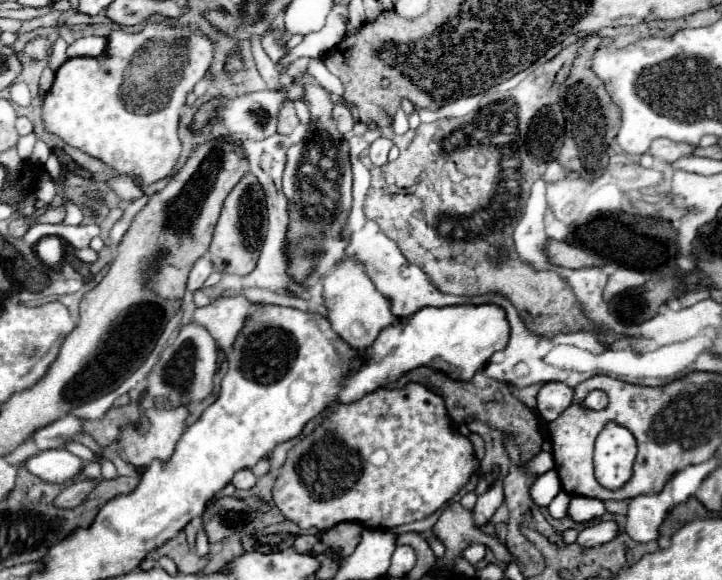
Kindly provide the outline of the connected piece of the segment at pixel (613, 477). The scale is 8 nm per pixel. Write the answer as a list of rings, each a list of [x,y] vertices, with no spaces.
[[[609,422],[595,442],[595,478],[601,486],[615,490],[631,478],[637,444],[631,432],[615,422]]]

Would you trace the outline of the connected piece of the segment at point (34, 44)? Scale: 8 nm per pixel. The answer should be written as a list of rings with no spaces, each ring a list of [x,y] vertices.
[[[37,36],[33,40],[29,40],[23,48],[23,54],[29,58],[29,60],[43,60],[51,54],[51,42],[43,36]]]

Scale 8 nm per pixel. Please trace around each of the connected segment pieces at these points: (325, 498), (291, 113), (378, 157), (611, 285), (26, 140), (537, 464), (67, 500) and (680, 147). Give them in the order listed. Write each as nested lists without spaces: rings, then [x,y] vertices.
[[[407,384],[403,390],[379,388],[379,390],[363,396],[357,402],[331,406],[331,412],[325,414],[323,424],[313,434],[309,434],[307,438],[303,438],[289,452],[289,456],[287,456],[283,468],[281,468],[281,474],[279,474],[279,478],[277,478],[275,486],[273,486],[273,502],[285,514],[287,520],[293,520],[301,528],[315,526],[319,530],[327,530],[327,528],[331,528],[333,524],[339,524],[339,522],[359,522],[361,526],[365,526],[369,530],[385,530],[385,528],[395,528],[395,526],[409,524],[409,522],[415,522],[415,520],[423,520],[429,514],[433,514],[439,508],[443,508],[459,492],[459,488],[467,482],[467,478],[471,474],[475,474],[475,468],[477,468],[477,460],[473,456],[471,442],[467,440],[467,436],[461,436],[461,434],[457,434],[457,432],[451,430],[451,422],[447,418],[445,404],[443,404],[443,400],[437,394],[433,394],[431,390],[427,390],[421,384]]]
[[[289,100],[285,106],[283,106],[283,110],[281,110],[281,114],[279,114],[279,132],[281,134],[289,134],[295,126],[299,124],[299,120],[297,120],[297,114],[295,114],[295,110],[293,110],[293,102]]]
[[[377,138],[377,140],[371,144],[371,148],[369,148],[369,158],[371,158],[371,162],[373,162],[375,166],[387,164],[387,154],[389,154],[391,146],[393,146],[393,142],[391,142],[389,138]]]
[[[621,266],[609,276],[609,282],[605,286],[605,300],[611,300],[615,294],[619,294],[627,288],[641,286],[641,284],[645,284],[645,280],[647,280],[647,276],[641,270],[631,270],[631,268]]]
[[[31,132],[31,134],[27,134],[27,136],[23,136],[23,138],[19,140],[19,144],[17,144],[17,150],[19,150],[19,156],[21,156],[23,160],[27,160],[27,158],[31,156],[31,152],[33,152],[33,146],[35,146],[35,140],[37,140],[35,132]]]
[[[539,452],[529,464],[525,464],[525,470],[531,474],[537,474],[537,476],[541,476],[553,468],[555,468],[555,462],[553,462],[553,456],[549,452]]]
[[[79,478],[79,480],[75,480],[71,486],[67,486],[67,488],[61,490],[61,494],[55,498],[55,504],[57,504],[59,508],[75,508],[75,506],[79,506],[79,504],[87,498],[87,494],[89,494],[97,484],[99,484],[99,480]]]
[[[657,138],[657,140],[651,142],[647,154],[651,154],[653,158],[659,158],[663,162],[675,162],[681,156],[689,156],[691,150],[695,150],[695,148],[687,146],[687,144],[667,140],[667,138]]]

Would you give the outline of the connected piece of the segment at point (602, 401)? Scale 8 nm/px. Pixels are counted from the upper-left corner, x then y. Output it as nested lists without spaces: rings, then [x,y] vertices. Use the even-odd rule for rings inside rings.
[[[603,390],[589,392],[587,398],[583,400],[583,406],[585,408],[591,408],[591,410],[603,410],[607,406],[607,394]]]

